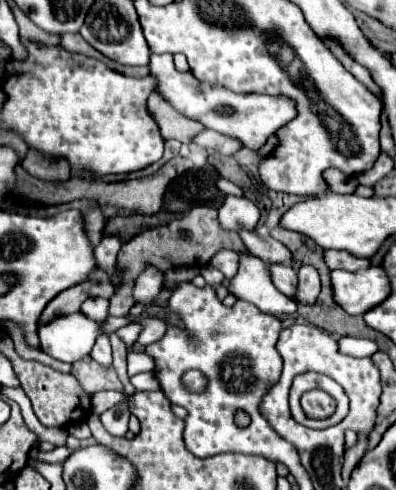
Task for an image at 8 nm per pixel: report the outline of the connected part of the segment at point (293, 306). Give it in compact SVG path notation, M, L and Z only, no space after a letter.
M240 254L240 270L230 280L228 292L238 300L252 302L266 314L296 314L298 305L284 296L270 280L268 266L252 254Z

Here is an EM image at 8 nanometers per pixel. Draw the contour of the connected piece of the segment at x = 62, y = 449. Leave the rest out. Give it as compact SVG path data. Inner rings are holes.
M59 446L50 452L36 451L32 449L29 452L29 457L41 462L62 464L71 453L72 451L66 446Z

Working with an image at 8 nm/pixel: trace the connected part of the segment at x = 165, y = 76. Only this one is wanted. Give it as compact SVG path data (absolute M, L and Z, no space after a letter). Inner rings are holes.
M152 54L150 56L150 74L158 80L158 92L168 100L178 112L188 118L202 122L206 128L226 134L230 138L238 138L246 148L260 150L268 136L272 136L278 128L294 120L296 102L288 96L268 96L268 94L236 94L226 88L216 88L206 82L194 80L190 72L178 72L174 68L174 60L170 54Z

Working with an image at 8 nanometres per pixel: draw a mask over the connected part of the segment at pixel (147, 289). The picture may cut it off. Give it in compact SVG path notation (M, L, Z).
M146 268L138 280L136 280L136 286L132 290L132 296L136 298L138 304L150 304L156 294L160 292L162 288L162 280L164 280L164 274L158 270L158 268Z

